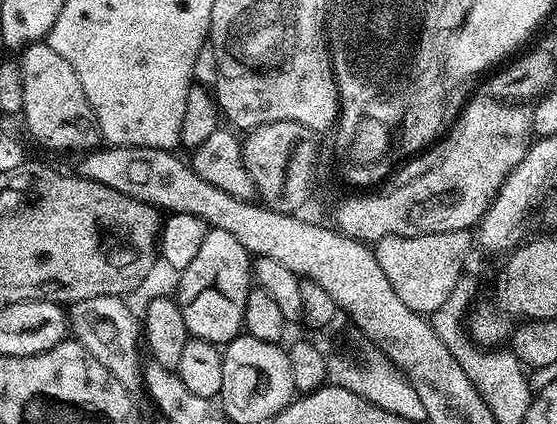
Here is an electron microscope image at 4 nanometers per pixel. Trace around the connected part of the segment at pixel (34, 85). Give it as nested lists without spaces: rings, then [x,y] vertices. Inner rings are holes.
[[[29,43],[22,48],[17,62],[23,86],[21,118],[37,139],[51,139],[55,145],[75,147],[79,139],[93,131],[93,112],[85,97],[85,89],[69,61],[46,43]]]

